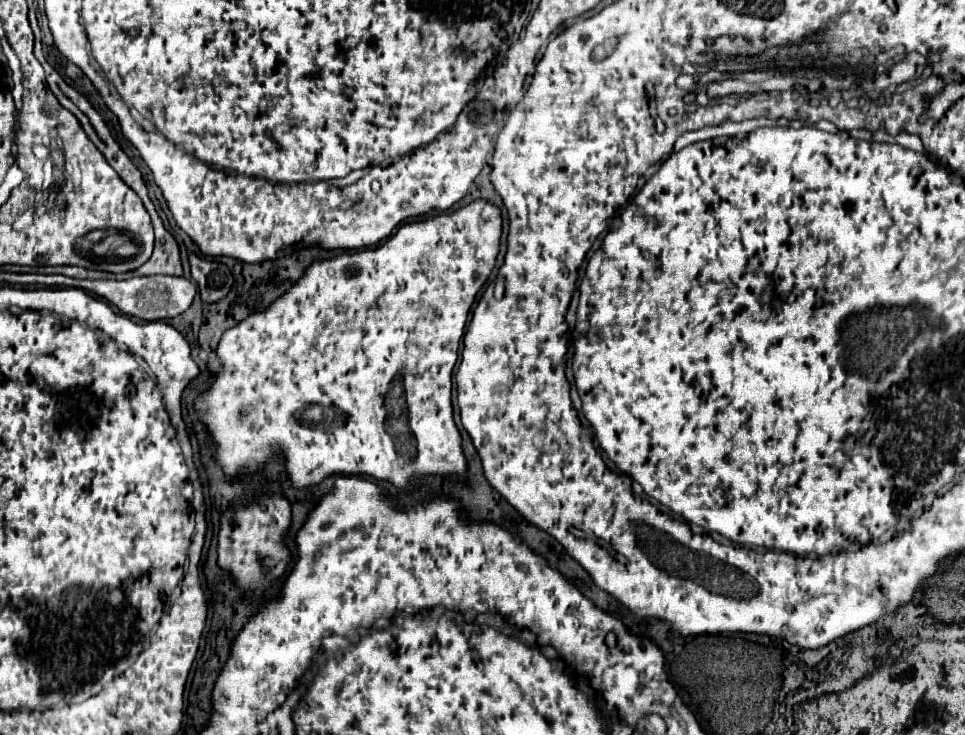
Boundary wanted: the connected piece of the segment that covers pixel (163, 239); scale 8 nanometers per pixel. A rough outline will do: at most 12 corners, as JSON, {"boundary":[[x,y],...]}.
{"boundary":[[155,229],[155,251],[137,275],[183,275],[177,241]]}

